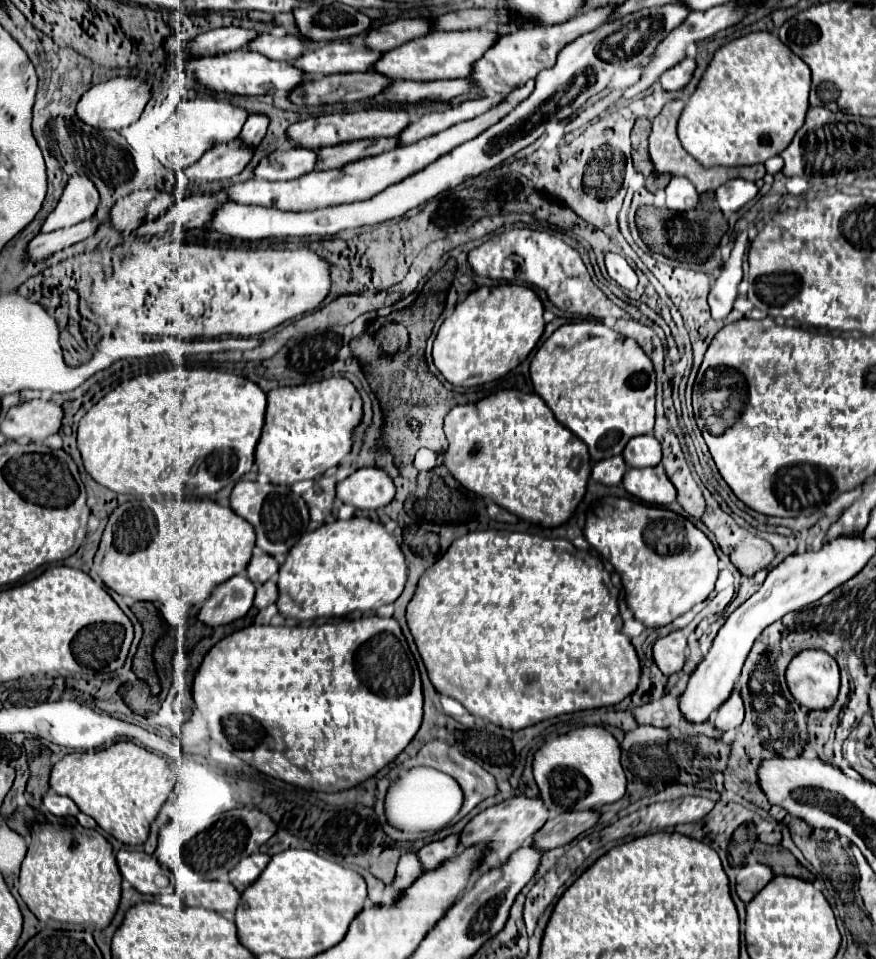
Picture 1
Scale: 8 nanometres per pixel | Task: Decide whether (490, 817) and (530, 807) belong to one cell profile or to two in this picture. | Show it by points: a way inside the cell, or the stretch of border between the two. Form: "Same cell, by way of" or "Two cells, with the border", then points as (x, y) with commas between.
Same cell, by way of (526, 807)

